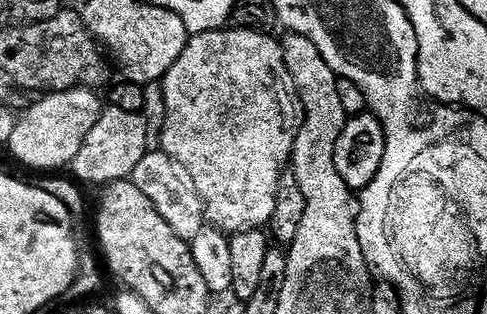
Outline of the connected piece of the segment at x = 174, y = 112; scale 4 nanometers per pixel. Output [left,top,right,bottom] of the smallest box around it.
[158,27,301,235]

